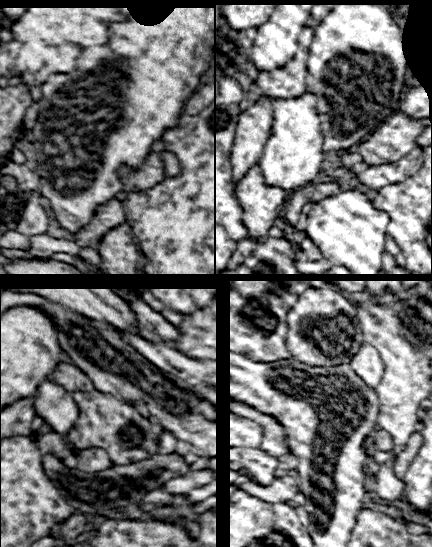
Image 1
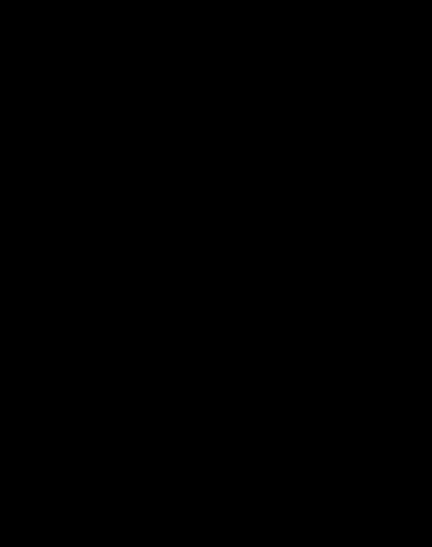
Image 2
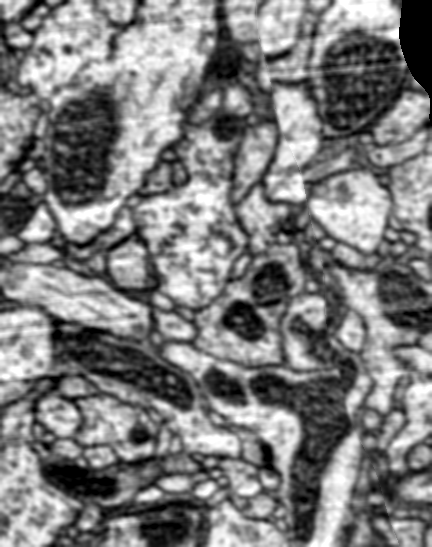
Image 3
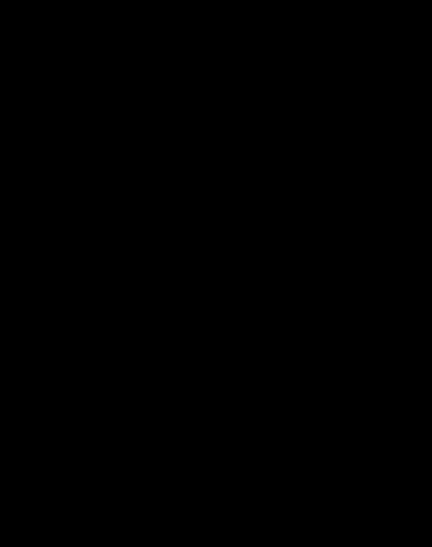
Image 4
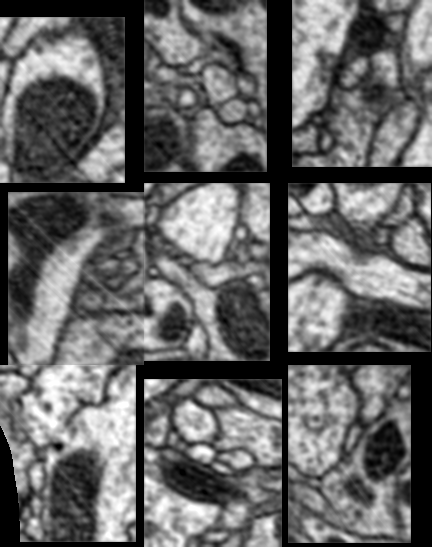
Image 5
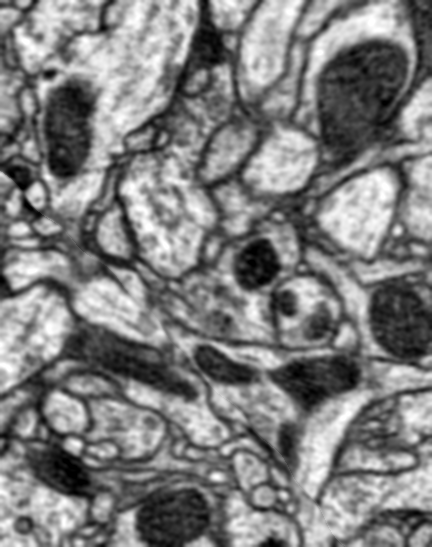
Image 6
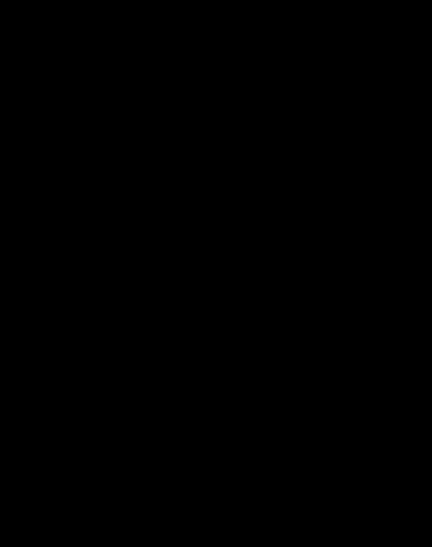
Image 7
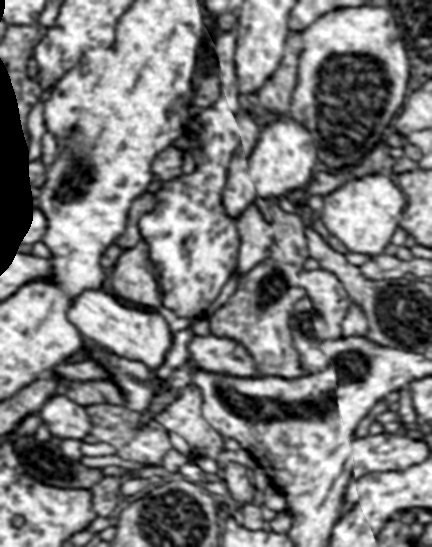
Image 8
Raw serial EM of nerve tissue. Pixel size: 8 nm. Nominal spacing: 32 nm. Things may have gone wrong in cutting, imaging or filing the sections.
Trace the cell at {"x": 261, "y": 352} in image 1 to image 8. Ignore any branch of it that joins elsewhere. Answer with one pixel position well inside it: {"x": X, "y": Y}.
{"x": 259, "y": 310}

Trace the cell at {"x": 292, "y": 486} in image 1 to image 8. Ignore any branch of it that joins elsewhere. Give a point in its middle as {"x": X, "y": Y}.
{"x": 253, "y": 518}

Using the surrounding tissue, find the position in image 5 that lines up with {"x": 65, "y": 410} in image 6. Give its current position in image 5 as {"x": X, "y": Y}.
{"x": 197, "y": 420}

